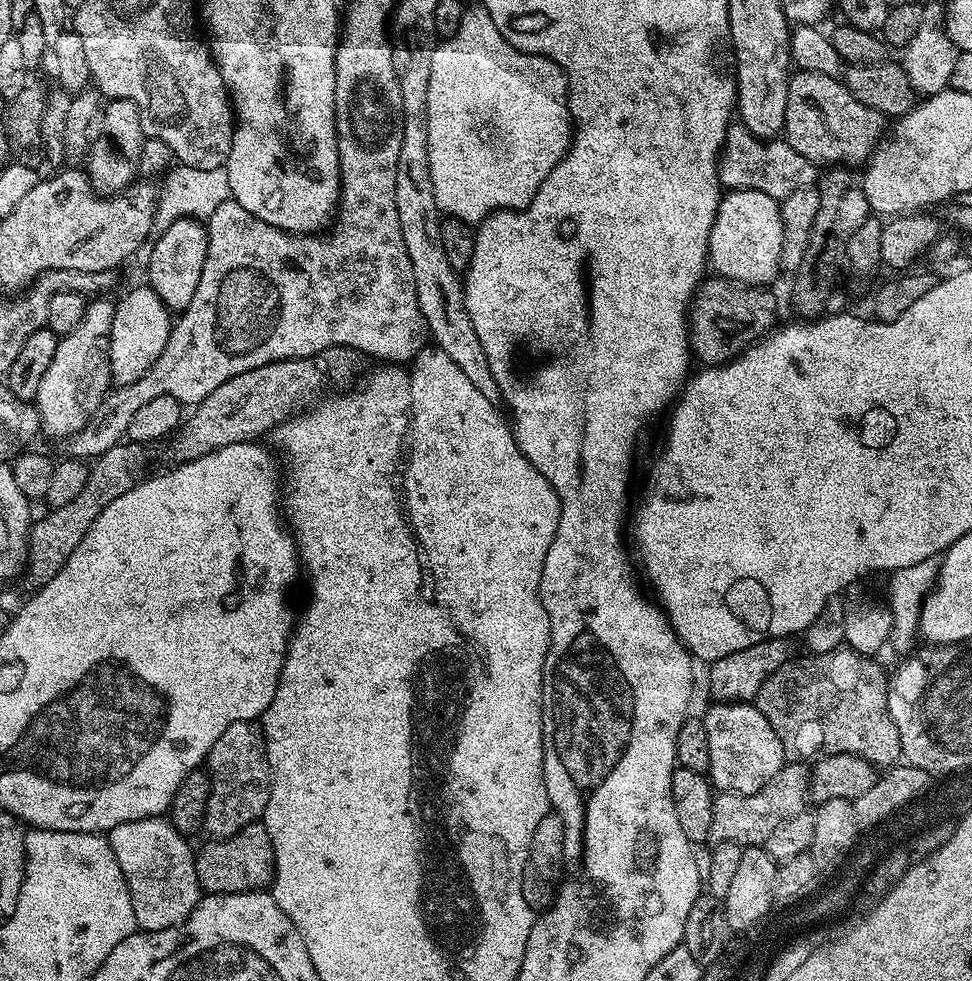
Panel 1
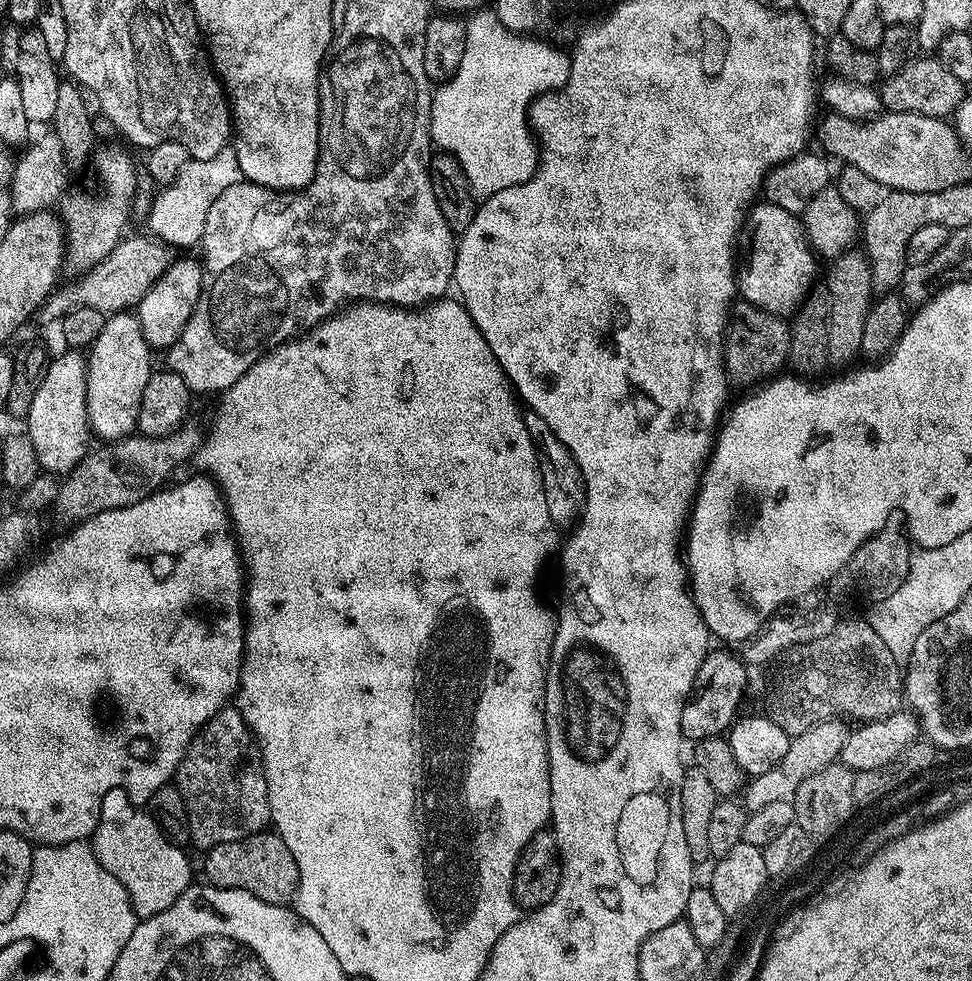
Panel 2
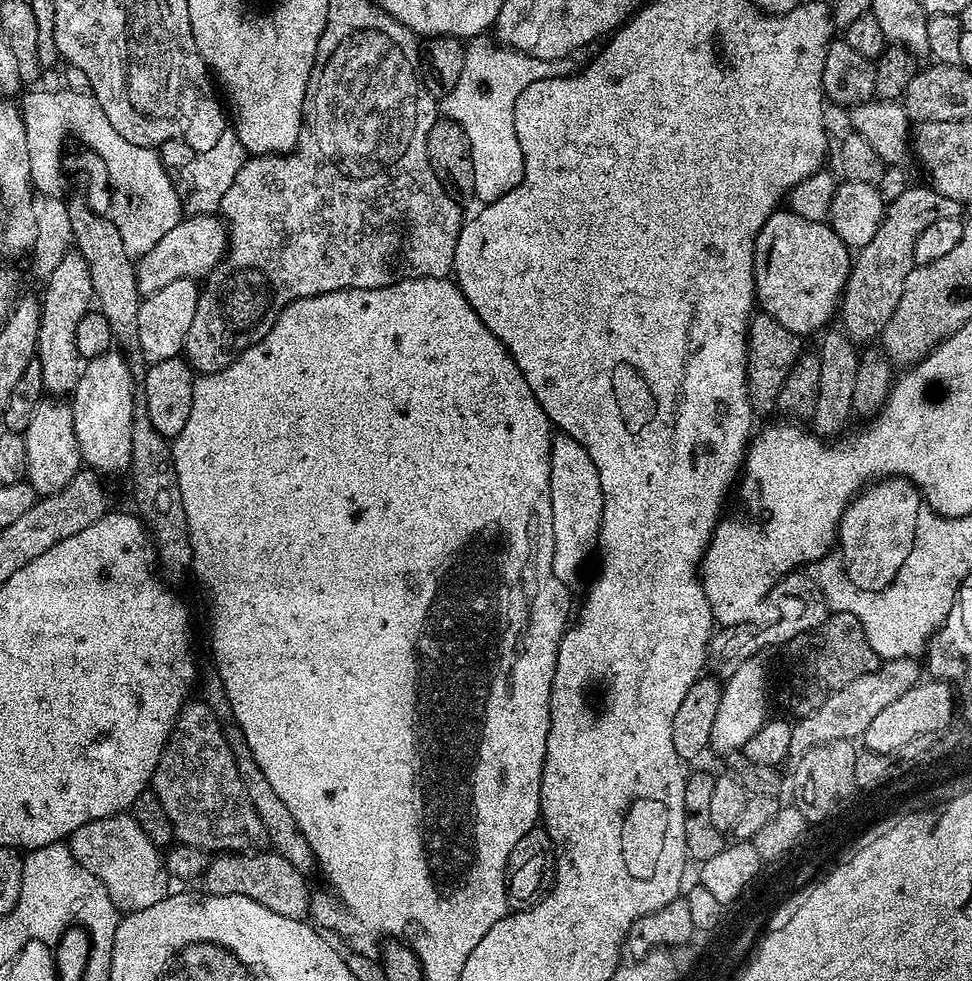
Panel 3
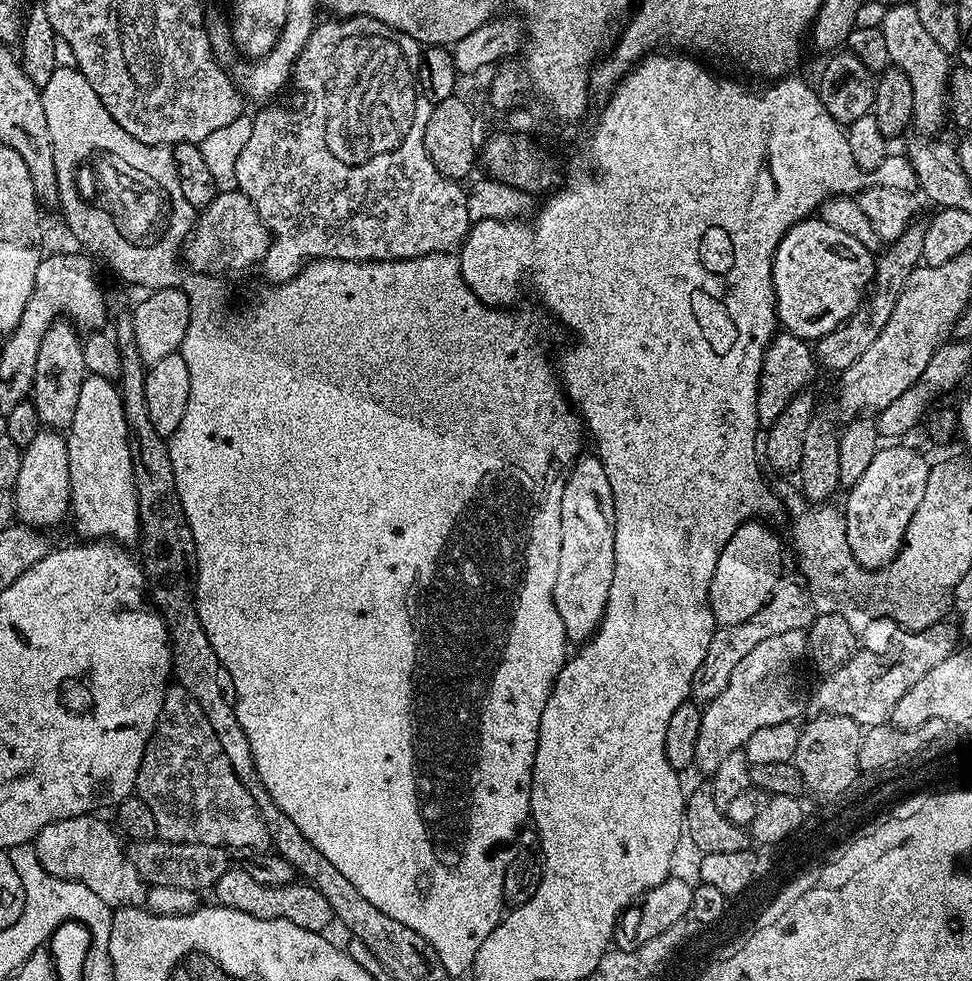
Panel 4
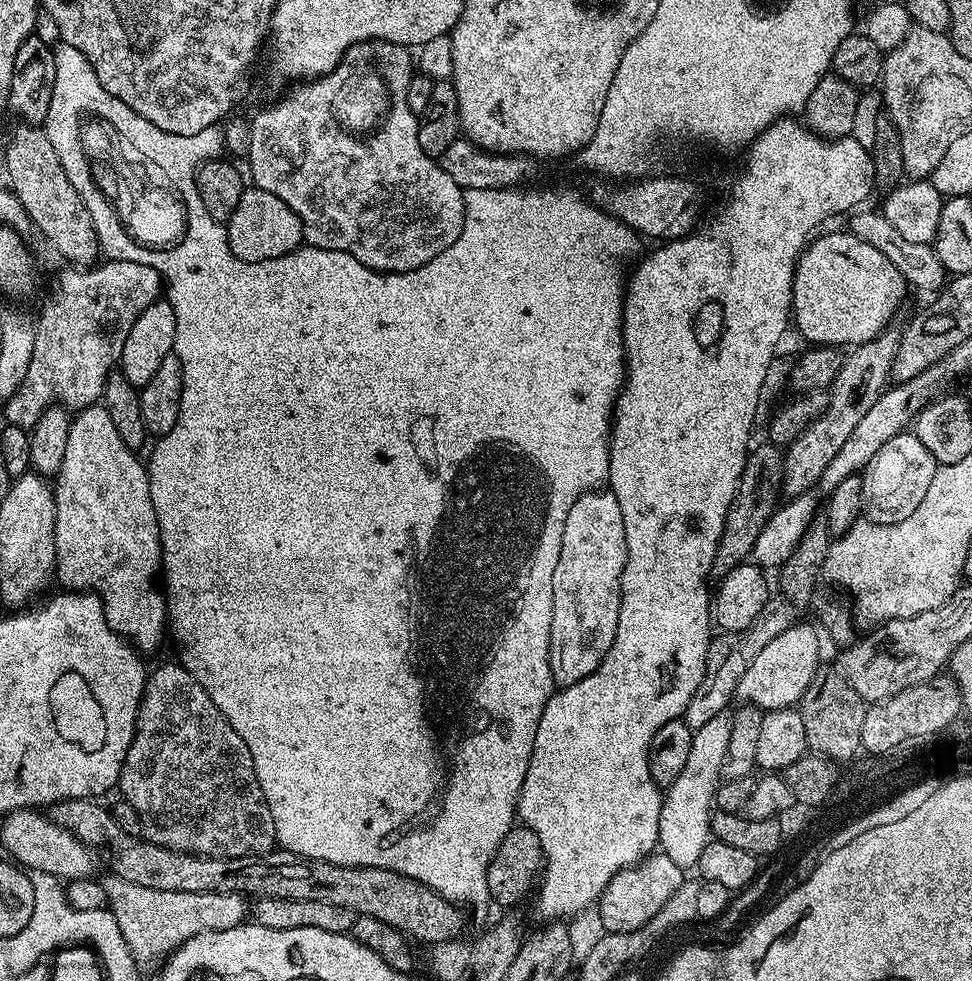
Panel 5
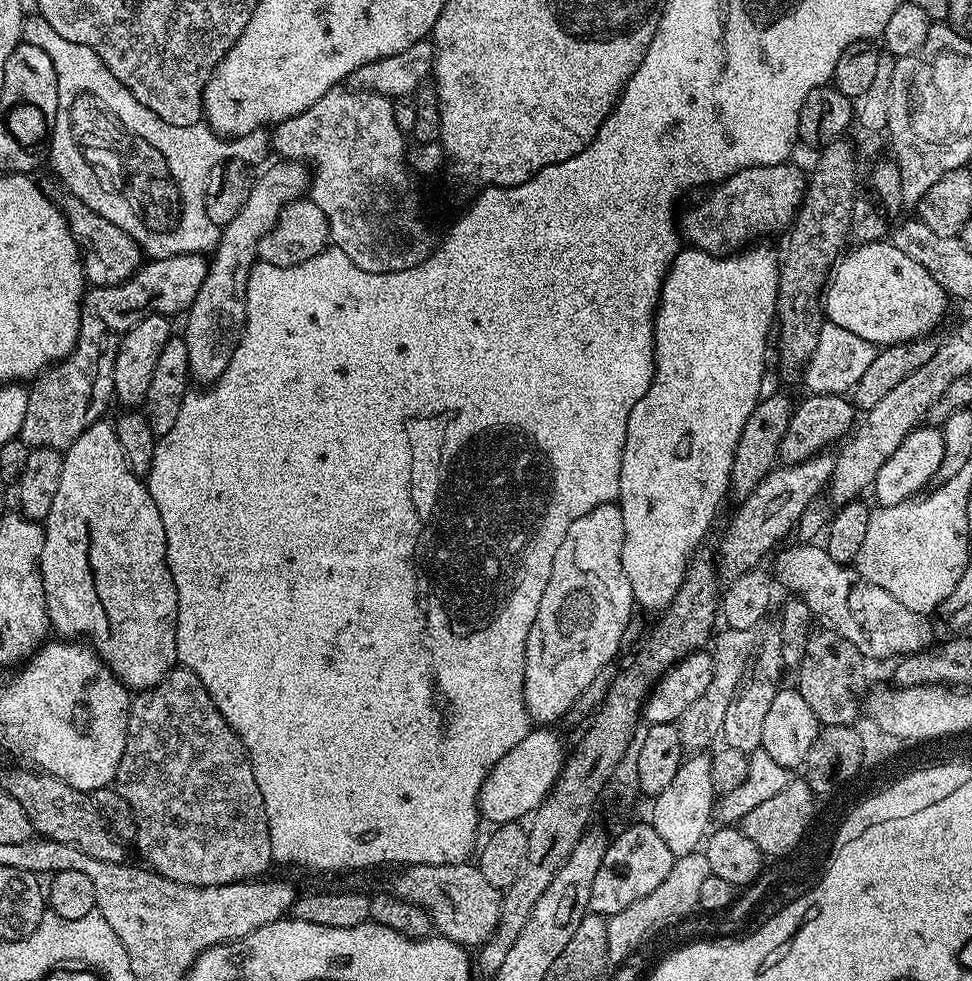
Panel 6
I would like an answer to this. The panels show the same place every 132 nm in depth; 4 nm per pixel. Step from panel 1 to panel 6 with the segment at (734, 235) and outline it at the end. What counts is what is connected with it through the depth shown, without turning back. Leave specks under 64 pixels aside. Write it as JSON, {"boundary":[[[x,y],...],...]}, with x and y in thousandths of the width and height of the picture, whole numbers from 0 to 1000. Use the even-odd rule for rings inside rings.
{"boundary":[[[913,244],[900,245],[897,249],[882,248],[880,252],[869,256],[856,274],[847,305],[849,323],[902,353],[931,351],[933,347],[945,347],[959,340],[975,318],[977,302],[962,286],[956,275],[936,263],[935,259],[924,255]]]}

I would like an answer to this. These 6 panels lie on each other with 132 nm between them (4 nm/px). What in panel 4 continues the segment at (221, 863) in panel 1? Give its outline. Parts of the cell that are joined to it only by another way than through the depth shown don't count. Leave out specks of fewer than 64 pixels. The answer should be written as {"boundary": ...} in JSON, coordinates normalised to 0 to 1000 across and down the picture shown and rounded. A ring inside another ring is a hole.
{"boundary":[[[240,883],[224,895],[220,906],[221,920],[228,926],[249,928],[249,932],[261,932],[261,936],[271,938],[293,938],[302,940],[302,944],[311,944],[311,948],[319,948],[330,952],[336,951],[337,945],[344,942],[340,919],[326,906],[316,899],[299,901],[266,901],[257,895],[250,884]]]}

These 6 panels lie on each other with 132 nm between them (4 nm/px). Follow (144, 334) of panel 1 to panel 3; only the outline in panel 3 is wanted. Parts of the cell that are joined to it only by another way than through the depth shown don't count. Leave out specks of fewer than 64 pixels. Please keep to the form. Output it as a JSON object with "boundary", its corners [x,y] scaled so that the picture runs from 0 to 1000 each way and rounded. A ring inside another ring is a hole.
{"boundary":[[[112,357],[87,370],[80,393],[72,402],[72,411],[82,468],[94,480],[100,483],[133,480],[136,419],[141,401],[142,391],[136,387],[132,368],[122,358]]]}

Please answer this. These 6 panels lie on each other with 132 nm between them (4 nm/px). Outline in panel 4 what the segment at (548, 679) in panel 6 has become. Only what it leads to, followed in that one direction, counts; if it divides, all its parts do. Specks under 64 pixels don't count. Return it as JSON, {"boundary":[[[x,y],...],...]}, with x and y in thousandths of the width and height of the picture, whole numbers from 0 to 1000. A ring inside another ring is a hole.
{"boundary":[[[612,463],[598,464],[593,472],[588,474],[585,482],[580,487],[580,498],[578,499],[578,565],[574,565],[574,593],[570,593],[570,618],[574,618],[574,630],[578,630],[580,647],[588,654],[600,654],[606,652],[613,644],[614,638],[619,634],[623,614],[628,606],[628,597],[632,589],[632,508],[628,499],[628,487],[623,487],[623,479],[619,475],[616,465]]]}

